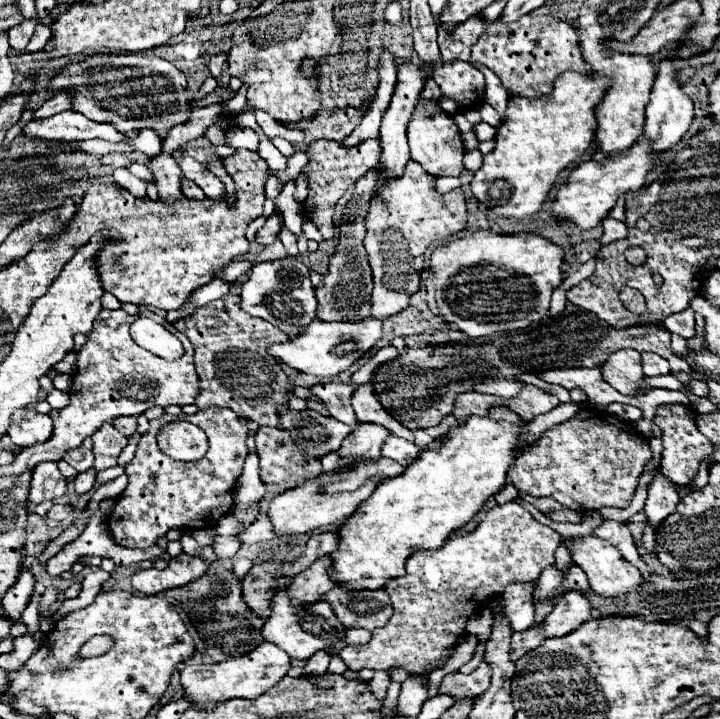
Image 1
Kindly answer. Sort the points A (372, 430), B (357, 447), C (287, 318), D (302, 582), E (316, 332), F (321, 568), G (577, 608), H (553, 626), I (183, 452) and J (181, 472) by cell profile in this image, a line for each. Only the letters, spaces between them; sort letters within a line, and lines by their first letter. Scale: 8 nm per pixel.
A B
C
D F
E
G H
I
J

